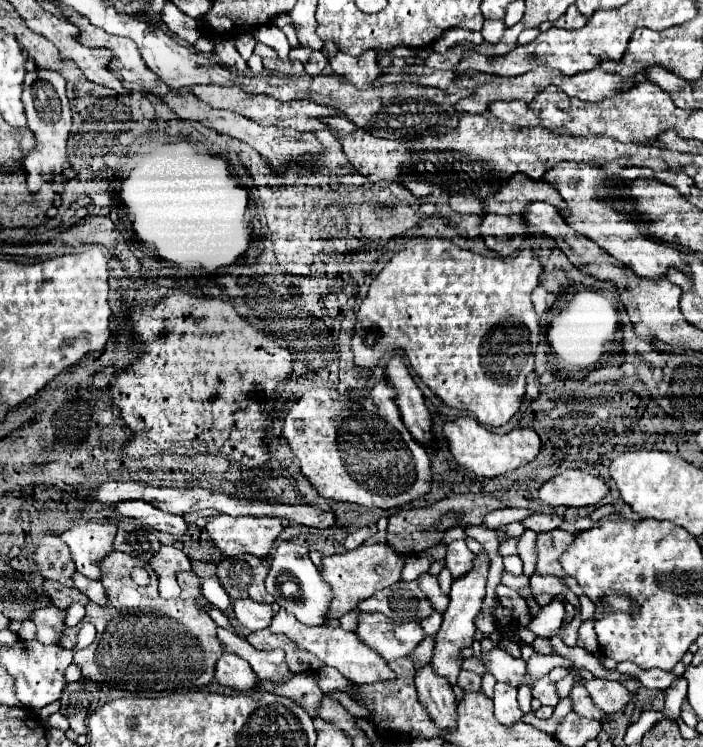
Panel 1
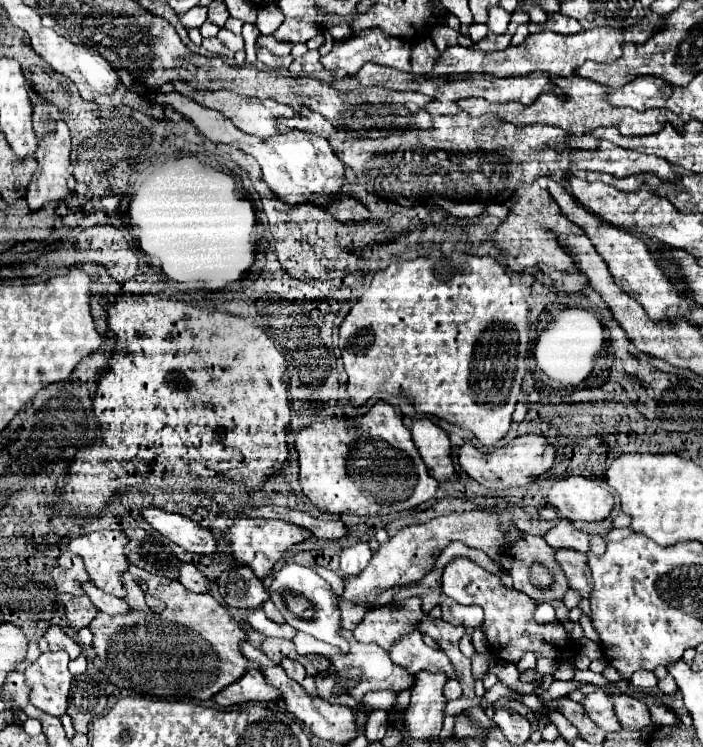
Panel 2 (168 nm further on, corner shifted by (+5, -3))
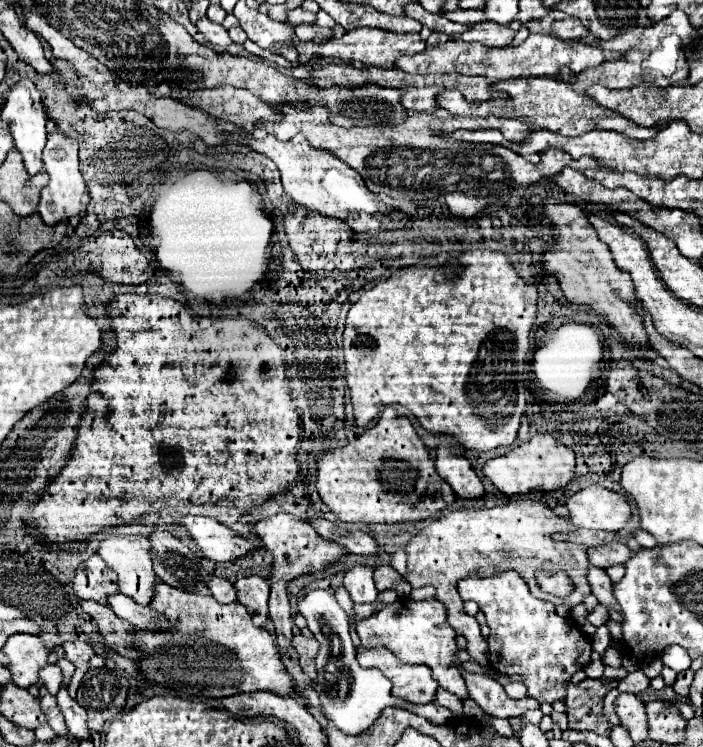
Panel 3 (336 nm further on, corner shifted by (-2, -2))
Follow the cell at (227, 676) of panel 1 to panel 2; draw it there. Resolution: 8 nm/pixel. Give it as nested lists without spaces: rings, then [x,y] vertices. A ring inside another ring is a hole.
[[[255,667],[249,669],[239,681],[225,687],[215,697],[215,703],[221,707],[243,705],[243,703],[279,703],[279,701],[281,693],[277,693],[277,689],[273,689],[273,685],[269,685]]]

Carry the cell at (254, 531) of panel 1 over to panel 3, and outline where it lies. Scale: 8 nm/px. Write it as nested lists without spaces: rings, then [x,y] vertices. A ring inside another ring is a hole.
[[[276,514],[268,520],[256,522],[256,534],[264,544],[264,550],[268,550],[274,558],[272,562],[272,576],[270,576],[270,618],[274,622],[276,628],[276,642],[278,648],[292,656],[296,654],[294,648],[290,646],[292,640],[292,612],[288,606],[288,596],[286,596],[286,584],[302,574],[310,574],[310,572],[318,572],[324,566],[332,564],[334,560],[338,560],[342,554],[346,554],[344,548],[340,548],[340,544],[334,544],[332,540],[324,540],[306,520],[302,518],[294,518],[290,514]]]

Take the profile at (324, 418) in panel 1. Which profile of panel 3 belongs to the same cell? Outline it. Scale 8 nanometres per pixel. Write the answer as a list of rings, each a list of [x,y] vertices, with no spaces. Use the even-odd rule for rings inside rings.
[[[406,416],[380,418],[374,428],[316,458],[316,490],[342,522],[418,522],[454,502],[454,490],[438,476],[428,448]]]

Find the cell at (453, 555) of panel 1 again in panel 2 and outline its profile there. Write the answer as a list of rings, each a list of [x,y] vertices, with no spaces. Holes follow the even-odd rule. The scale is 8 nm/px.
[[[455,559],[451,561],[441,577],[441,591],[455,599],[457,603],[467,603],[467,605],[481,605],[485,611],[483,623],[481,623],[481,631],[487,637],[489,643],[489,653],[495,661],[501,663],[519,663],[521,657],[531,651],[539,657],[547,657],[553,659],[557,663],[569,663],[577,657],[579,653],[579,645],[575,645],[575,641],[571,641],[571,637],[567,635],[567,631],[563,629],[563,625],[559,621],[547,623],[547,625],[539,625],[533,619],[533,613],[537,609],[537,603],[515,589],[509,589],[503,585],[501,577],[483,569],[481,565],[477,565],[471,559]]]

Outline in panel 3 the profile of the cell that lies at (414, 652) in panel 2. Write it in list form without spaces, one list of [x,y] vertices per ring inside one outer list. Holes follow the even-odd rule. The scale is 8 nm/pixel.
[[[456,662],[458,670],[462,672],[464,680],[466,680],[466,686],[468,686],[468,694],[470,698],[480,706],[484,708],[486,714],[490,716],[498,716],[498,718],[512,718],[512,716],[522,716],[526,710],[530,708],[538,708],[540,704],[526,696],[522,700],[510,700],[506,694],[504,694],[504,688],[492,680],[490,676],[484,676],[484,674],[474,674],[474,672],[468,672],[464,670],[464,666],[460,662]]]

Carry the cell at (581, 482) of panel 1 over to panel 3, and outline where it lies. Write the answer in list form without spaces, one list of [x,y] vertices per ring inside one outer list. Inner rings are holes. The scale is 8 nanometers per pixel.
[[[586,486],[566,500],[570,522],[580,528],[618,532],[632,514],[628,500],[602,486]]]

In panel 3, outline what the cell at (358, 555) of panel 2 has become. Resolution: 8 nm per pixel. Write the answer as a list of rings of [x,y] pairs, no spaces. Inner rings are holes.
[[[354,566],[344,576],[344,588],[350,592],[354,602],[372,602],[378,596],[374,586],[374,568],[372,566]]]

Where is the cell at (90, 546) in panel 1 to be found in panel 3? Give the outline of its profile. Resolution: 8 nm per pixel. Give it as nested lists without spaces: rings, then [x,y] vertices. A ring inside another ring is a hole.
[[[106,536],[100,540],[96,554],[116,572],[118,576],[118,590],[126,596],[130,596],[140,606],[148,606],[152,600],[152,584],[158,580],[152,570],[152,558],[150,558],[150,544],[144,536]]]

